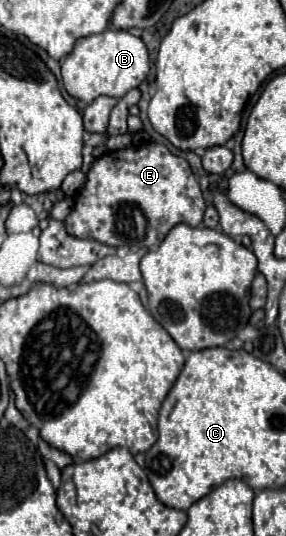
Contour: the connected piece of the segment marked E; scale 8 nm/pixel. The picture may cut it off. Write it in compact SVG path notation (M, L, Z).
M151 141L141 147L127 147L121 151L109 151L101 155L93 163L87 175L87 183L75 199L71 215L65 219L65 227L75 237L91 237L113 247L155 247L177 223L199 227L203 223L203 213L203 193L189 163L183 157L173 155L165 145Z

